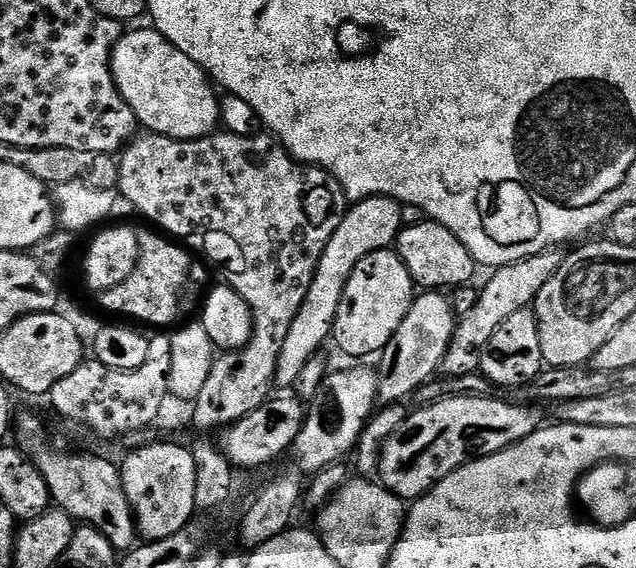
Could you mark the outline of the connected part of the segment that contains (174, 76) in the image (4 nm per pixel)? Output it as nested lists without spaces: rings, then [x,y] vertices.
[[[147,26],[139,32],[127,31],[119,38],[110,53],[110,72],[114,75],[118,93],[134,111],[139,125],[153,135],[167,136],[173,140],[201,140],[219,127],[220,96],[210,77],[203,68],[196,66],[196,62],[192,62],[192,58],[188,58],[188,54],[176,50],[176,46],[172,46],[172,42],[165,40],[153,27]]]

